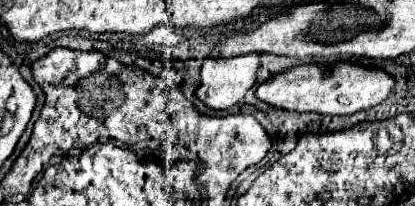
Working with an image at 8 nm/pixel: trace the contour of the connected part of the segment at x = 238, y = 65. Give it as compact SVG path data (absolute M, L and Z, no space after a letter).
M242 55L230 59L204 59L200 73L198 99L210 109L228 109L238 105L246 91L256 83L256 71L262 55Z

